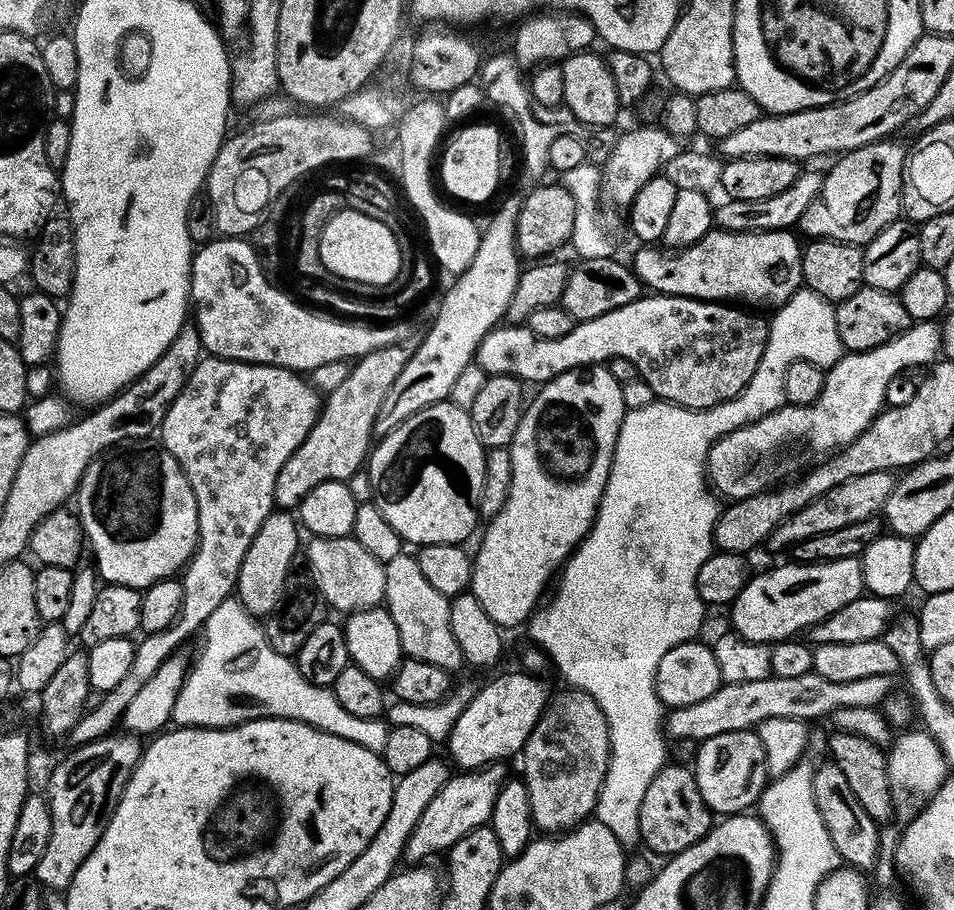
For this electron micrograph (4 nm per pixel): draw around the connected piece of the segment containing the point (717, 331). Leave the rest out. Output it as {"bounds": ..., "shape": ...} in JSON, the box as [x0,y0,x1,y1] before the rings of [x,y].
{"bounds":[474,294,769,408],"shape":[[[644,294],[626,306],[618,306],[618,310],[573,323],[570,334],[562,334],[562,338],[538,338],[527,326],[497,326],[482,337],[474,360],[488,374],[515,376],[521,382],[539,386],[571,368],[586,368],[614,358],[626,358],[634,362],[639,379],[644,380],[661,401],[683,408],[713,408],[737,396],[750,378],[754,378],[754,370],[758,370],[766,350],[769,321],[752,312],[755,311],[728,302]]]}

